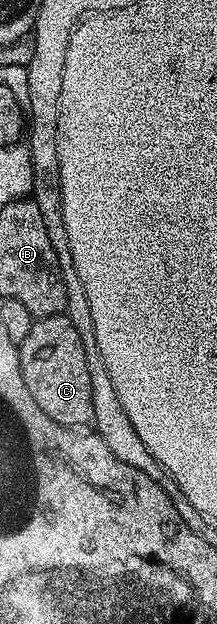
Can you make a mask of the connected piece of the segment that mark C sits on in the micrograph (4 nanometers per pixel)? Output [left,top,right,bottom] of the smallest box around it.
[19,314,96,429]

